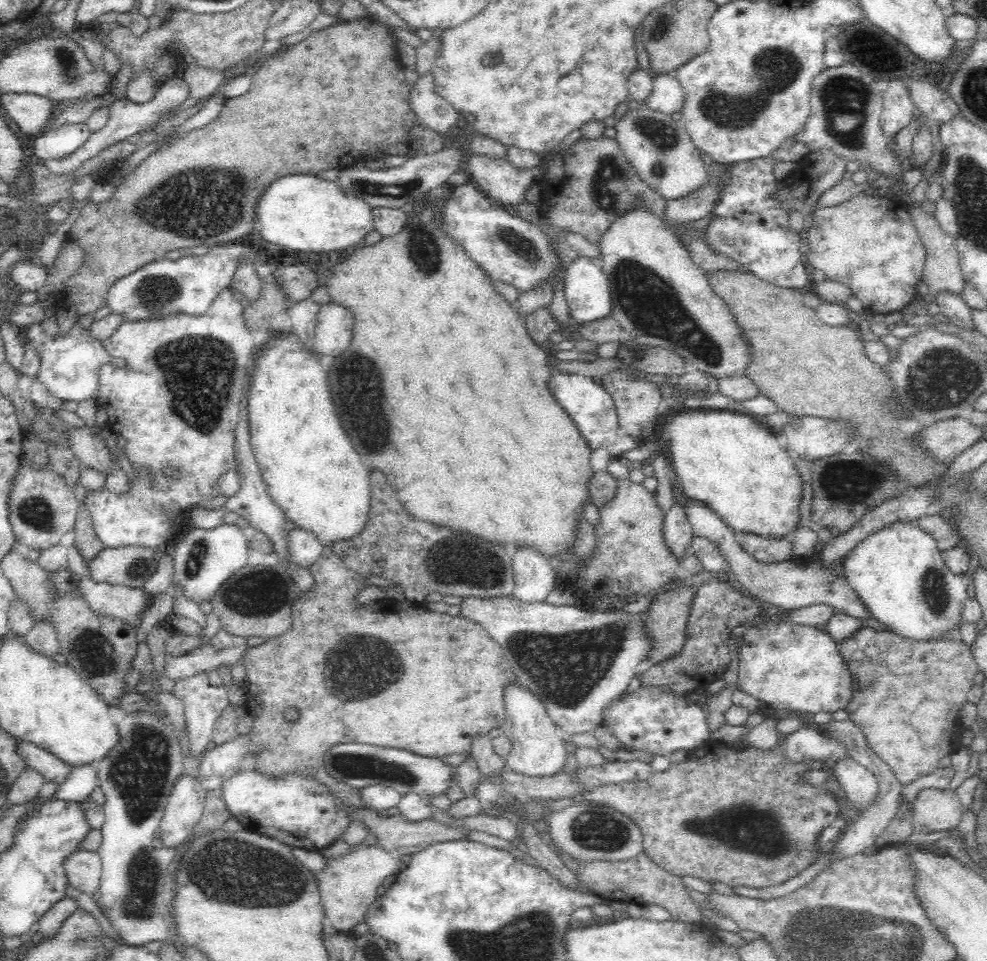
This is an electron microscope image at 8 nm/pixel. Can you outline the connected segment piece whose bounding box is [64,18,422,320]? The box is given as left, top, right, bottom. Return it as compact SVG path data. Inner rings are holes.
M368 18L355 22L342 20L335 25L311 32L304 40L289 46L282 46L272 54L262 58L260 63L257 64L258 70L251 75L252 84L246 94L236 98L226 98L222 110L218 112L218 116L214 120L210 120L204 126L198 126L198 128L176 134L163 146L160 146L158 150L152 152L129 177L126 177L117 186L111 199L94 205L86 205L81 209L79 218L71 228L71 234L79 238L80 244L87 250L87 255L84 264L80 266L80 270L64 285L70 287L65 309L77 310L79 316L83 320L87 320L92 312L107 306L110 290L114 287L114 284L118 283L118 280L122 280L125 276L136 272L145 264L164 257L166 252L170 252L170 250L189 250L195 246L202 246L202 244L210 247L214 244L218 245L218 242L228 242L228 240L236 240L250 234L256 228L256 224L260 223L258 204L260 204L262 196L266 194L266 190L276 180L290 174L318 175L319 172L327 169L350 168L355 164L360 164L362 160L374 158L377 154L380 155L380 158L383 157L387 154L386 151L390 146L408 145L410 129L413 126L422 124L422 118L419 118L412 107L412 96L410 94L414 90L414 84L406 82L404 66L398 60L397 41L395 35L390 31L390 26L382 22L376 22L376 19L374 19L374 22L368 20Z

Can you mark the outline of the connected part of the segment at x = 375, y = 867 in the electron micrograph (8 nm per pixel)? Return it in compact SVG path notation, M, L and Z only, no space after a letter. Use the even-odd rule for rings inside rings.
M377 844L375 846L355 846L354 849L344 855L330 859L330 864L320 874L316 875L318 886L321 888L321 897L326 908L327 920L329 924L337 930L338 933L346 933L352 930L356 924L363 922L369 913L369 910L374 906L378 900L378 888L382 886L385 878L397 874L398 866L403 865L405 859L395 859L388 851L380 848Z

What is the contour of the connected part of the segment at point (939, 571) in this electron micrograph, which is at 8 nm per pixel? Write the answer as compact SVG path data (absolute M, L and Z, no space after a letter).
M892 520L879 525L874 528L874 532L868 532L854 545L844 561L848 584L871 609L875 618L880 623L892 627L894 633L913 640L933 641L952 627L959 627L959 620L955 617L959 605L967 597L966 589L970 578L968 575L960 576L946 566L937 540L925 529L920 528L916 521Z

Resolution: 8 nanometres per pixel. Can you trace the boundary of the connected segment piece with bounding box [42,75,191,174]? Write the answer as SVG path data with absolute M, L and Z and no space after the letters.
M177 75L159 85L156 92L154 92L154 97L150 98L148 102L142 104L134 103L127 98L121 98L112 106L109 106L109 121L104 128L101 128L98 132L91 132L88 135L88 140L71 154L59 158L48 158L42 161L42 163L46 164L54 173L63 174L69 172L75 166L81 166L85 161L96 157L99 152L105 150L108 146L114 145L119 141L125 141L125 138L128 138L128 136L147 130L152 123L159 122L162 115L170 110L174 110L176 106L180 106L188 98L191 98L191 86Z

